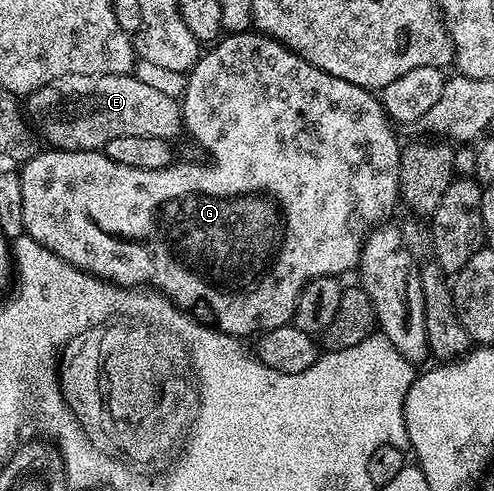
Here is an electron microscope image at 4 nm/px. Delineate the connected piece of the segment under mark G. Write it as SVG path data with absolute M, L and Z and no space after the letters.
M255 29L233 31L213 42L201 54L192 70L187 72L186 79L188 84L180 99L182 127L185 132L196 131L196 139L208 150L212 163L176 161L172 166L162 169L130 169L130 165L118 165L118 161L110 161L103 150L41 150L39 155L23 164L18 171L22 181L24 230L31 239L38 241L38 245L62 257L62 261L89 271L100 279L107 279L117 287L158 291L176 304L179 310L195 312L197 316L211 321L217 331L245 337L244 335L255 336L270 329L287 327L293 322L298 297L308 280L344 277L347 271L355 272L360 261L361 247L370 229L383 224L388 219L387 215L395 209L396 203L398 207L402 143L401 140L396 140L397 128L384 111L381 100L373 92L358 85L350 85L350 81L342 81L342 77L334 77L310 65L310 61L306 61L277 39L262 35Z

